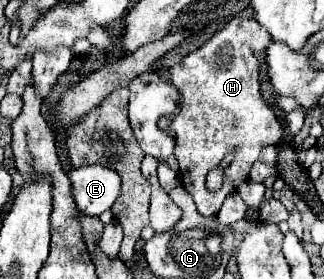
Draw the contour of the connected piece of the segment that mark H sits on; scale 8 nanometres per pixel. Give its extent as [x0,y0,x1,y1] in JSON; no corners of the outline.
[170,19,282,217]

